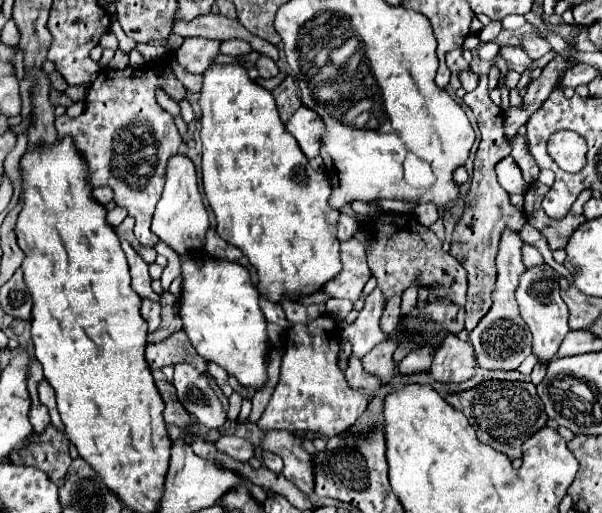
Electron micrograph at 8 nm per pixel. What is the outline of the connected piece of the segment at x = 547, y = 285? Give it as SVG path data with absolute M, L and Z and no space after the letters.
M539 266L539 268L527 268L521 278L519 286L515 290L515 298L521 310L521 318L529 326L533 334L533 352L541 362L547 362L555 356L561 340L569 332L567 320L569 320L569 310L567 304L561 300L561 290L559 290L559 278L561 274L551 270L549 266Z

